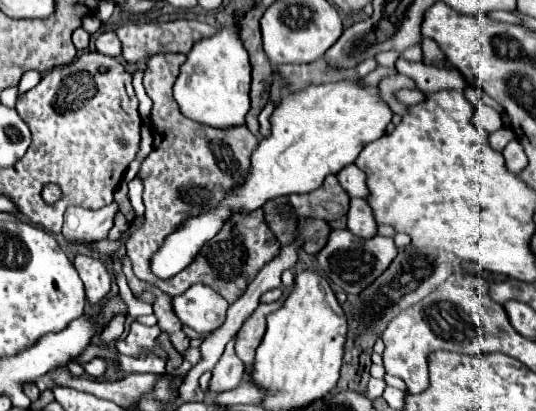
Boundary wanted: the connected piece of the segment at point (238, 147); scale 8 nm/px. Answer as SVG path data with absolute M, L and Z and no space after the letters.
M182 54L160 56L160 62L146 62L144 70L144 88L154 102L150 116L156 136L152 142L152 152L146 156L138 172L144 186L144 224L126 240L126 256L132 262L134 274L150 284L154 284L148 270L150 254L158 248L158 242L162 242L162 238L170 234L178 222L182 222L182 218L212 210L222 200L222 194L226 194L230 186L238 184L246 176L250 154L254 146L258 146L258 140L252 138L246 126L212 128L200 122L190 122L190 118L182 116L172 96L174 78L178 76L178 66L182 62Z

